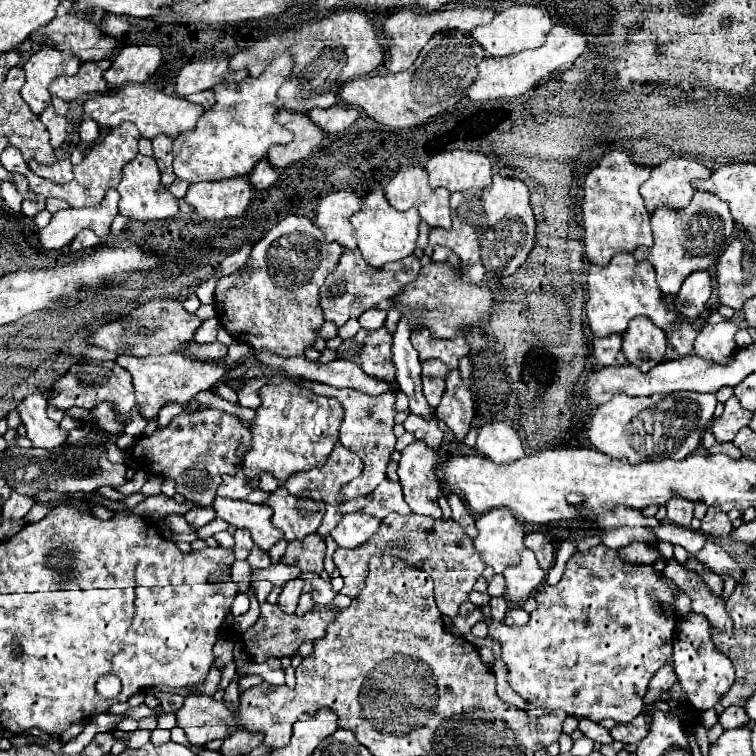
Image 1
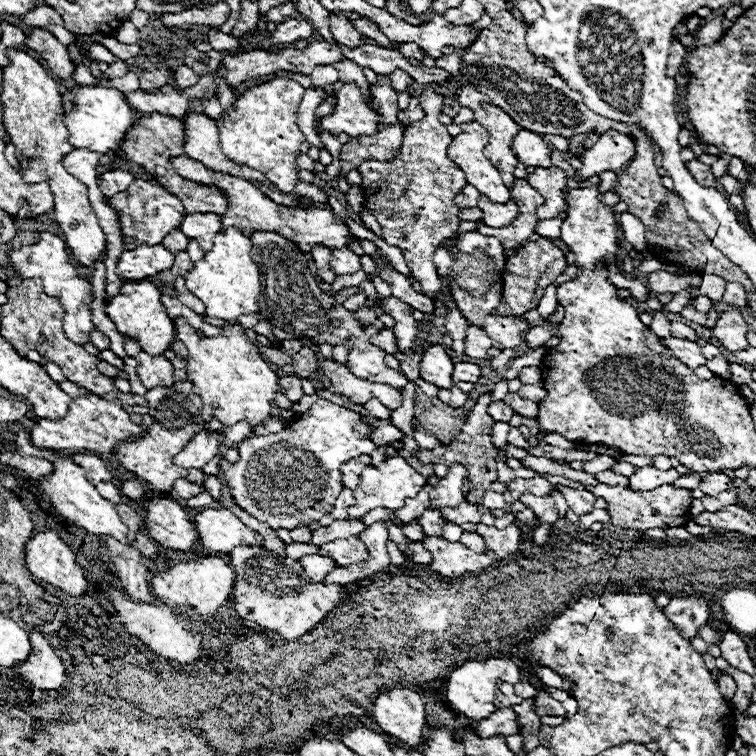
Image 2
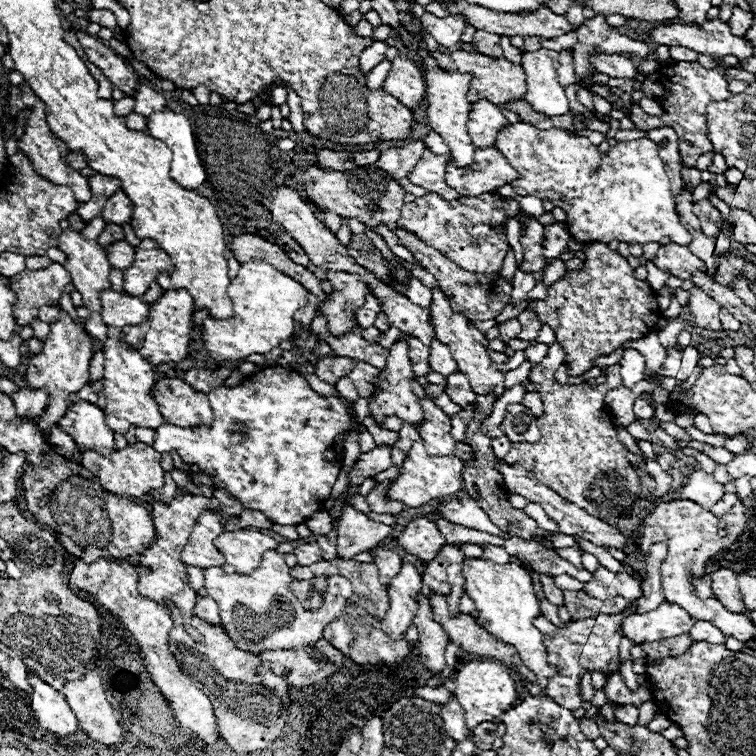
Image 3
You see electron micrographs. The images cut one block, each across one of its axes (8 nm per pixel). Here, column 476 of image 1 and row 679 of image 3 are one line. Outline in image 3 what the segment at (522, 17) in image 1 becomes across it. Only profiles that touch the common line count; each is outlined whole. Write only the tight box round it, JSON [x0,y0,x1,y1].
[28,672,78,736]

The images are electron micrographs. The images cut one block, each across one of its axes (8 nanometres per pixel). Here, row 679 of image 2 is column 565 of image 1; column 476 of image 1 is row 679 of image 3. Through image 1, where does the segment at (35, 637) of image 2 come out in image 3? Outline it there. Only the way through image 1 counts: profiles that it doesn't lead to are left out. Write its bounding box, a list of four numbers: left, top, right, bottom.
[62,670,122,744]

